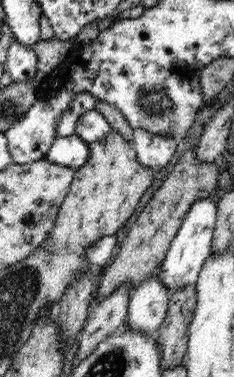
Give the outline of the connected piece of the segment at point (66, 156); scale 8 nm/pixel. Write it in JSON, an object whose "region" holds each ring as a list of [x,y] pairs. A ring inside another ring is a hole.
{"region":[[[73,133],[70,136],[58,135],[47,152],[47,159],[54,164],[79,169],[90,158],[89,143]]]}

